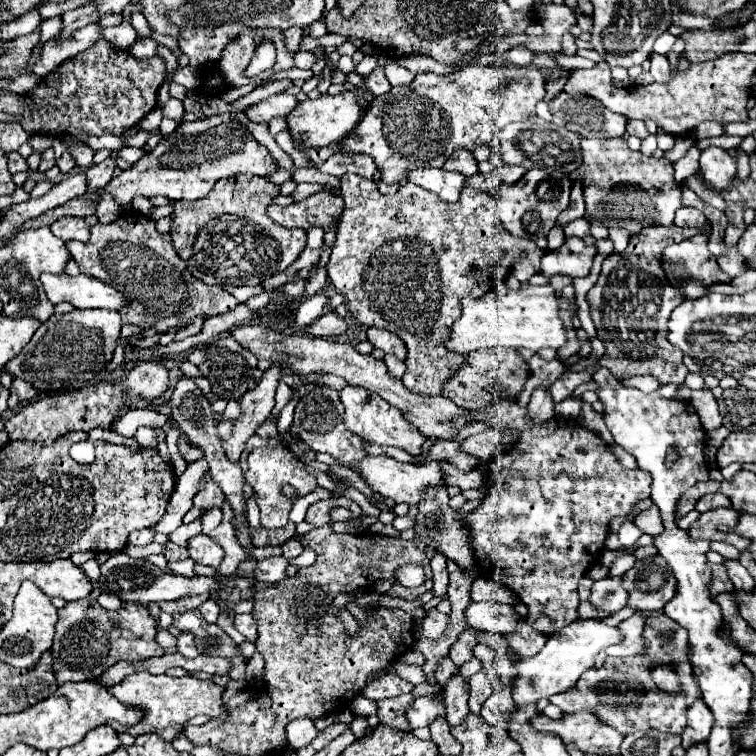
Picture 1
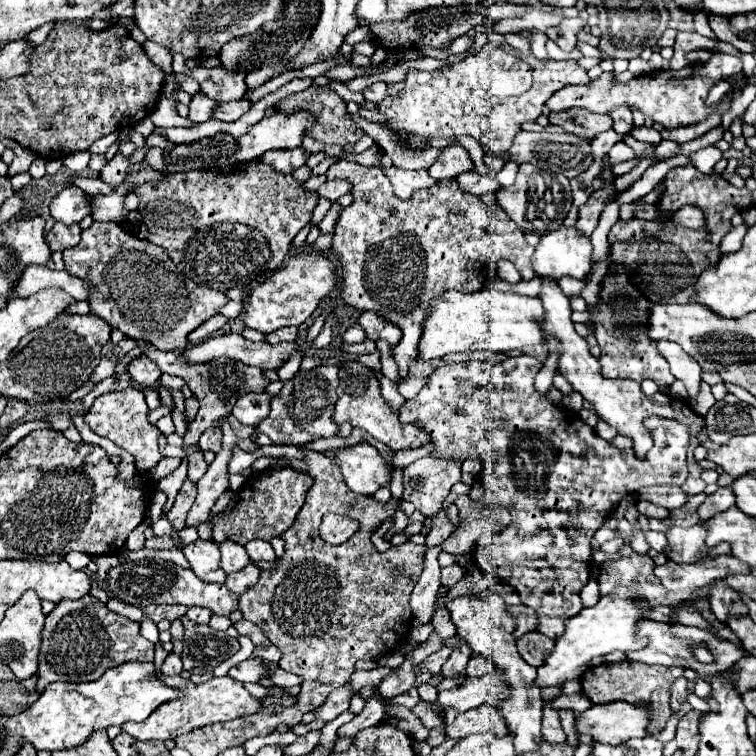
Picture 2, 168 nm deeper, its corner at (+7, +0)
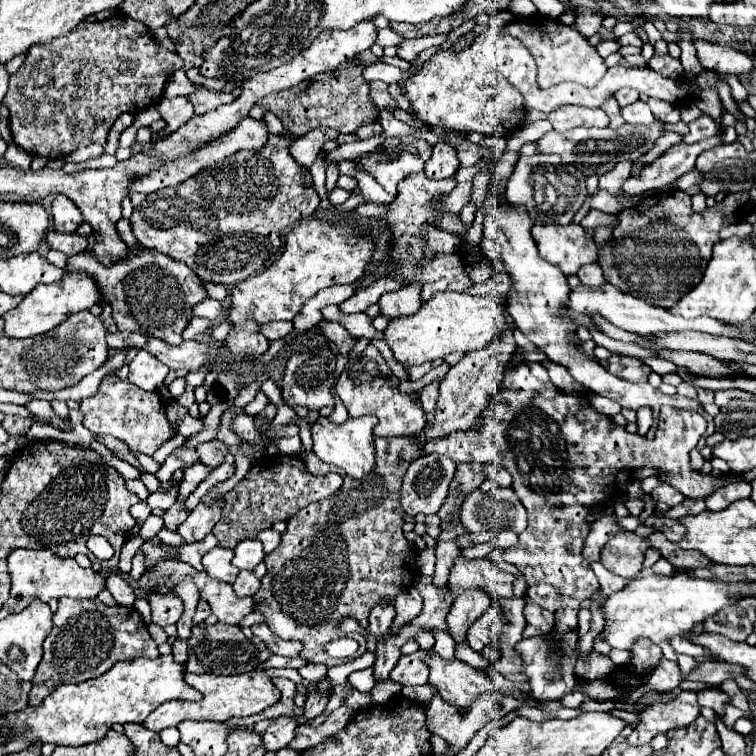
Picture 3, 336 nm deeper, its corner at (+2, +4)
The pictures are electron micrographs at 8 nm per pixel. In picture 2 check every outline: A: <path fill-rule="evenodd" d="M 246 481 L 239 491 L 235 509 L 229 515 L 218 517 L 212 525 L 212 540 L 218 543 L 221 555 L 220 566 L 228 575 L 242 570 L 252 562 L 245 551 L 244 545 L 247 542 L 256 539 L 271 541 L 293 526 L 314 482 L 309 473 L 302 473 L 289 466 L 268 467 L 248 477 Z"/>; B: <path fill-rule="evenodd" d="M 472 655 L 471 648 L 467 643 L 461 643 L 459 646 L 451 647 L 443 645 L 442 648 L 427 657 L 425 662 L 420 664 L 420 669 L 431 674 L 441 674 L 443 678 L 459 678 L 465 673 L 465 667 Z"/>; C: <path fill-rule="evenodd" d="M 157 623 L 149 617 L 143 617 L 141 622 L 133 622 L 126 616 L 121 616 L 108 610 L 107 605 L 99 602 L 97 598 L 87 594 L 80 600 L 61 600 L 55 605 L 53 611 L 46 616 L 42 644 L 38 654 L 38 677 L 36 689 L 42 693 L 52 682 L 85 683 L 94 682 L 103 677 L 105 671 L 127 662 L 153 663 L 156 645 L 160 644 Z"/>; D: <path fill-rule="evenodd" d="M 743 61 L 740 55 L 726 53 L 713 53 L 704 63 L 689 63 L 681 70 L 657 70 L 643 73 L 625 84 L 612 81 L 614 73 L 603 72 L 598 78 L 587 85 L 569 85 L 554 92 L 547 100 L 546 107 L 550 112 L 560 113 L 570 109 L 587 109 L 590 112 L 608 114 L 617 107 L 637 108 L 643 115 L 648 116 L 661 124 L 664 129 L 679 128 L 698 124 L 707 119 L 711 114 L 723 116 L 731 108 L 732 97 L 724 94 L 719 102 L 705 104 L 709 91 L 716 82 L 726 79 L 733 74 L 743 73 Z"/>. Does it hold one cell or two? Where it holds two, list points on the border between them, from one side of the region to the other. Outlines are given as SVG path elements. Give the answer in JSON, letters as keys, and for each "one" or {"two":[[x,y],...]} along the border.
{"A":{"two":[[218,543],[224,540],[231,540],[243,545]]},"B":{"two":[[453,648],[445,660],[438,672]]},"C":{"two":[[140,623],[139,632],[155,645]]},"D":"one"}

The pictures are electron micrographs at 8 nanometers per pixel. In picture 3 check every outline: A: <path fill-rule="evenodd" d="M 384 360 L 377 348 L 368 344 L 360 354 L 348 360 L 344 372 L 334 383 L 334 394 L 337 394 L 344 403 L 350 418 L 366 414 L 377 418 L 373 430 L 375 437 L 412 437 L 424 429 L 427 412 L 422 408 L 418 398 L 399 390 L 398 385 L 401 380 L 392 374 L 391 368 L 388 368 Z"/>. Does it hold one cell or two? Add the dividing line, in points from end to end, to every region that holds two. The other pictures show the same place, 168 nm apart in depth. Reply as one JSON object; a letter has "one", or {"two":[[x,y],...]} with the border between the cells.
{"A":"one"}

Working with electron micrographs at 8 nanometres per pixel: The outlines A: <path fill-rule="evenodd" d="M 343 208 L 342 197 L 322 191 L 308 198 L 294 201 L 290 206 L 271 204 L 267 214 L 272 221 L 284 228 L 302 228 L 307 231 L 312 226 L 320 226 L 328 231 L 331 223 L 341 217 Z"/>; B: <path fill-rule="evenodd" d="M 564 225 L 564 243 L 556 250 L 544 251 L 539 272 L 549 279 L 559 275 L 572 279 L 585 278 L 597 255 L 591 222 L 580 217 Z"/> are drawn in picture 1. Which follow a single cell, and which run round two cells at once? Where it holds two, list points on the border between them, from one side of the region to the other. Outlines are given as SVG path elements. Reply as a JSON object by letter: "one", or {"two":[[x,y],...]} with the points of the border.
{"A":"one","B":{"two":[[565,238],[576,236],[593,245]]}}

